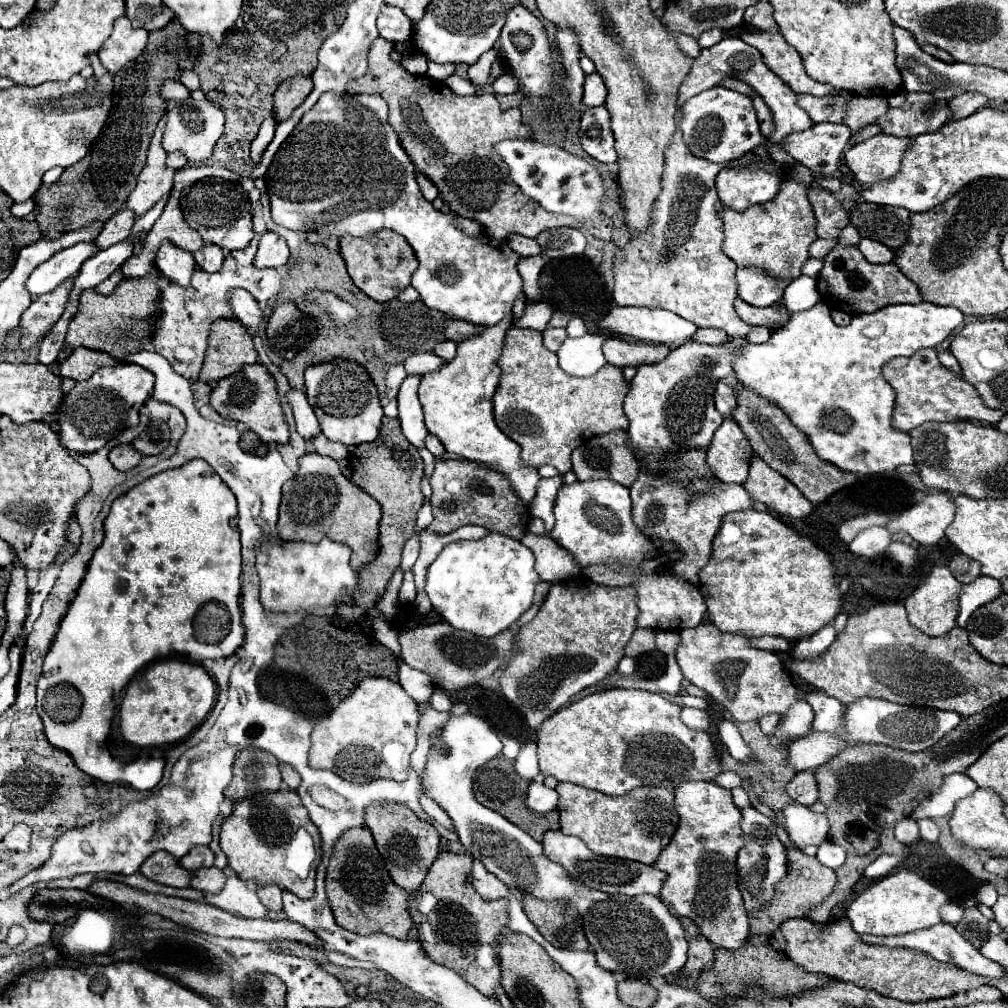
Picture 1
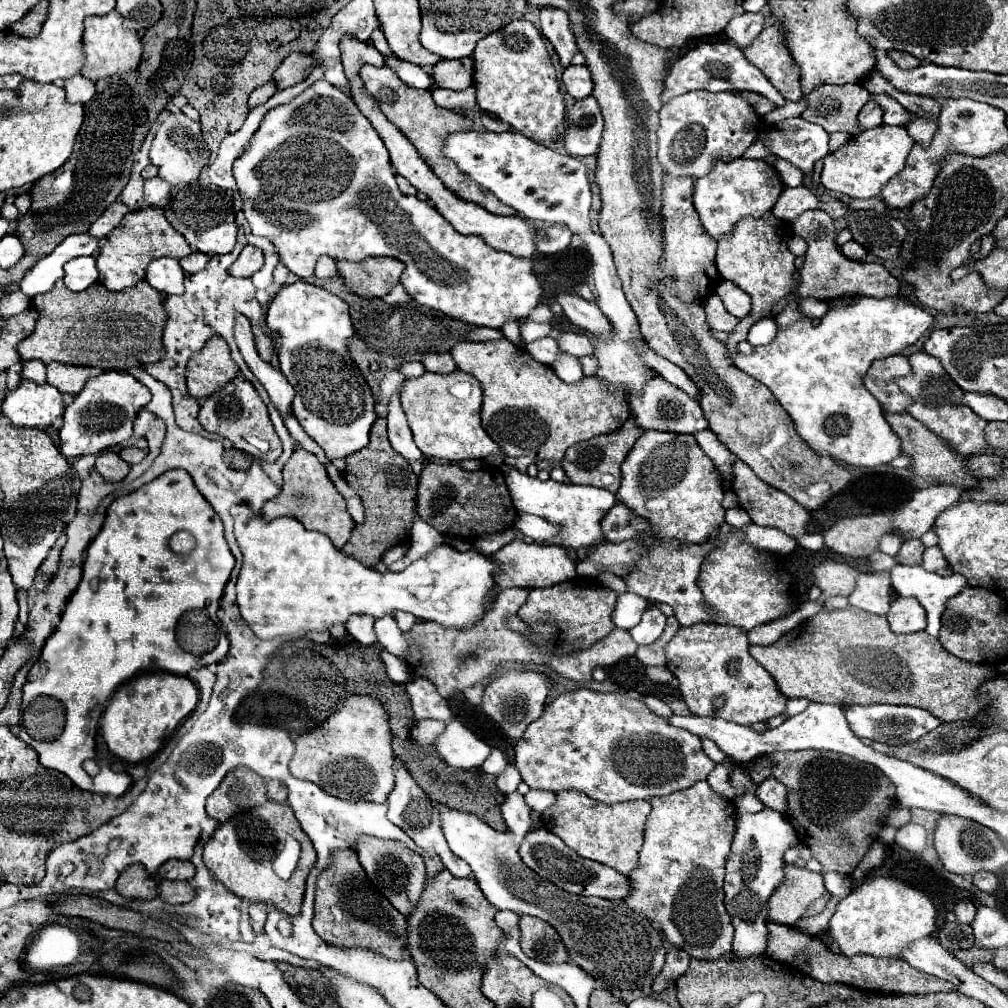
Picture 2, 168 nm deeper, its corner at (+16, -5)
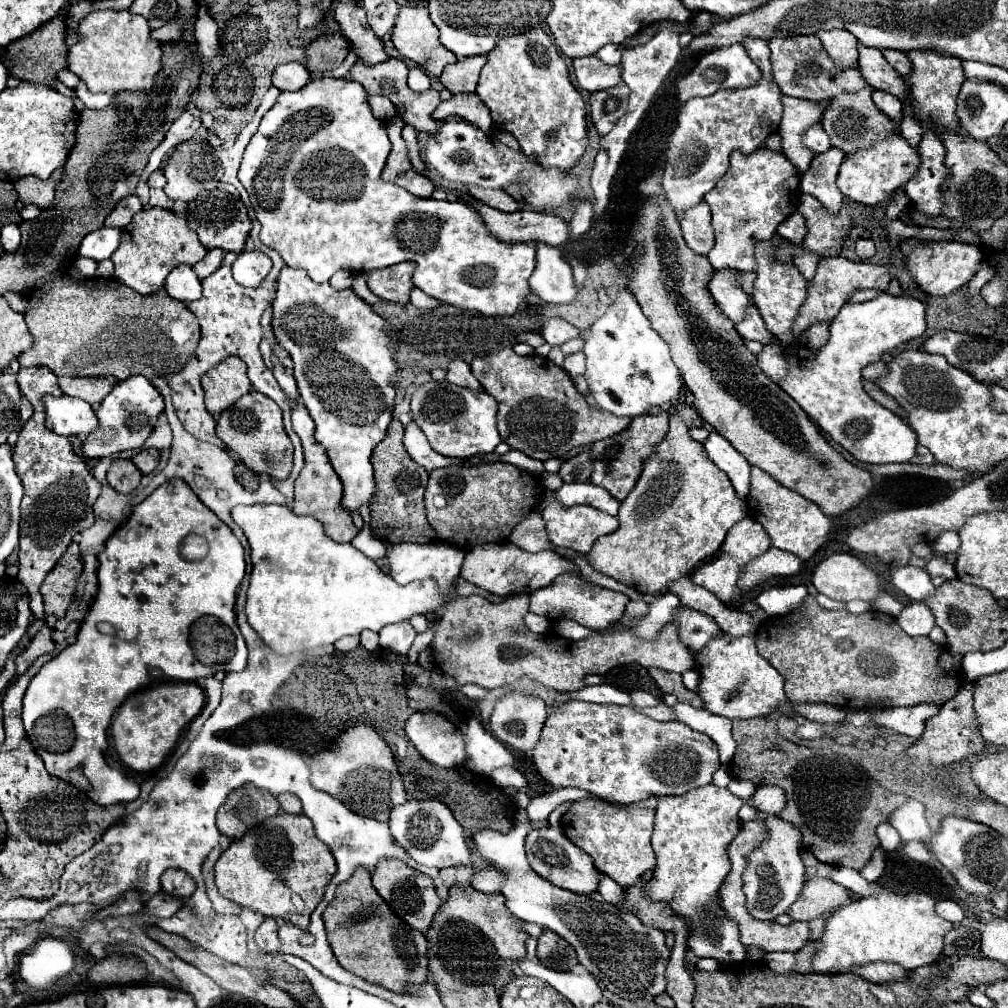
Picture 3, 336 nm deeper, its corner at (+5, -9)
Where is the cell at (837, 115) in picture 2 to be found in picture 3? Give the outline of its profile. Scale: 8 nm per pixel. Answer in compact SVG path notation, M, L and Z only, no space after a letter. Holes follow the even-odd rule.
M863 88L855 94L839 94L831 100L831 106L827 108L827 114L823 114L823 128L831 138L831 146L843 150L845 154L853 154L861 148L871 148L879 140L885 140L887 136L895 134L895 122L883 114L871 100L871 88Z

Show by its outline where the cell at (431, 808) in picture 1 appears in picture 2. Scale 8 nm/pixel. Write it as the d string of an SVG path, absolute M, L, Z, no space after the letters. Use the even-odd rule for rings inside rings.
M398 762L396 772L394 772L394 778L396 778L394 790L392 790L390 796L388 796L388 804L390 804L390 808L388 808L388 818L390 818L396 826L400 826L422 850L438 854L438 856L442 858L444 866L450 870L452 876L456 876L456 878L470 878L470 876L472 876L470 866L468 866L462 858L454 856L454 854L450 852L448 844L446 844L446 838L444 838L442 828L440 828L440 810L438 810L438 804L432 802L432 800L428 798L428 794L414 782L414 778L410 776L408 768L404 766L404 762Z

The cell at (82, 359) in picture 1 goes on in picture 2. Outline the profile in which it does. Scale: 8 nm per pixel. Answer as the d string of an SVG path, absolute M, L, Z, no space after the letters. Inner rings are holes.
M50 362L48 364L48 380L46 382L56 386L60 392L78 394L88 378L100 376L100 374L102 374L100 368L68 366L68 364L60 364L60 362Z

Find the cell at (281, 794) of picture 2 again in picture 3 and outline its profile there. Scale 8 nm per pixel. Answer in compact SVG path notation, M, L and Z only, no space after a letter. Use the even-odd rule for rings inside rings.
M283 794L283 796L279 796L279 804L281 804L281 810L283 810L283 812L301 814L301 802L299 802L293 794Z

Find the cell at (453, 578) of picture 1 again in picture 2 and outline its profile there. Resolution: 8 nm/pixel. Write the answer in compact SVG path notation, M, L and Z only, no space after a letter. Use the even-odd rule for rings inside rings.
M234 506L232 508L232 516L234 516L234 534L236 534L236 542L242 550L242 556L244 556L244 562L242 562L242 568L240 568L240 576L238 576L238 584L236 584L236 602L238 602L238 608L240 608L240 614L242 618L248 622L248 626L254 630L254 634L258 638L276 638L276 636L282 636L282 634L304 634L304 632L310 632L310 630L326 630L330 628L332 624L346 624L346 620L350 618L350 614L368 614L368 616L374 616L374 618L380 618L384 614L390 614L392 610L404 610L404 612L410 612L414 614L416 618L420 620L428 620L428 622L436 622L444 628L456 628L456 630L466 630L466 628L472 628L476 626L484 614L490 610L492 606L492 598L490 594L494 590L498 590L498 584L494 580L496 574L500 574L500 566L486 558L484 554L476 552L476 550L468 550L468 552L458 552L456 548L448 546L448 544L442 544L442 546L436 546L432 552L428 552L426 556L422 556L420 560L412 562L406 570L402 572L384 572L380 574L376 568L366 568L362 566L360 562L356 562L352 556L346 556L342 550L336 550L330 542L328 536L320 534L320 532L310 532L306 530L300 522L292 520L292 518L276 518L274 522L264 522L260 514L252 514L252 510L248 510L248 506Z

